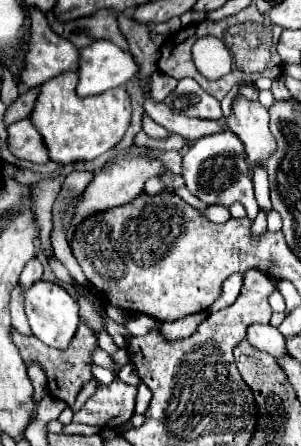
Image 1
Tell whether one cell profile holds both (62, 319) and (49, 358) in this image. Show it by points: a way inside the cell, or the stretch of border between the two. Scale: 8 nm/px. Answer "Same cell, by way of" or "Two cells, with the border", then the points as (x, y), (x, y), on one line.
Two cells, with the border (33, 336), (36, 336), (42, 343), (57, 350), (66, 350), (70, 346), (72, 339), (76, 336), (76, 331), (82, 321)

